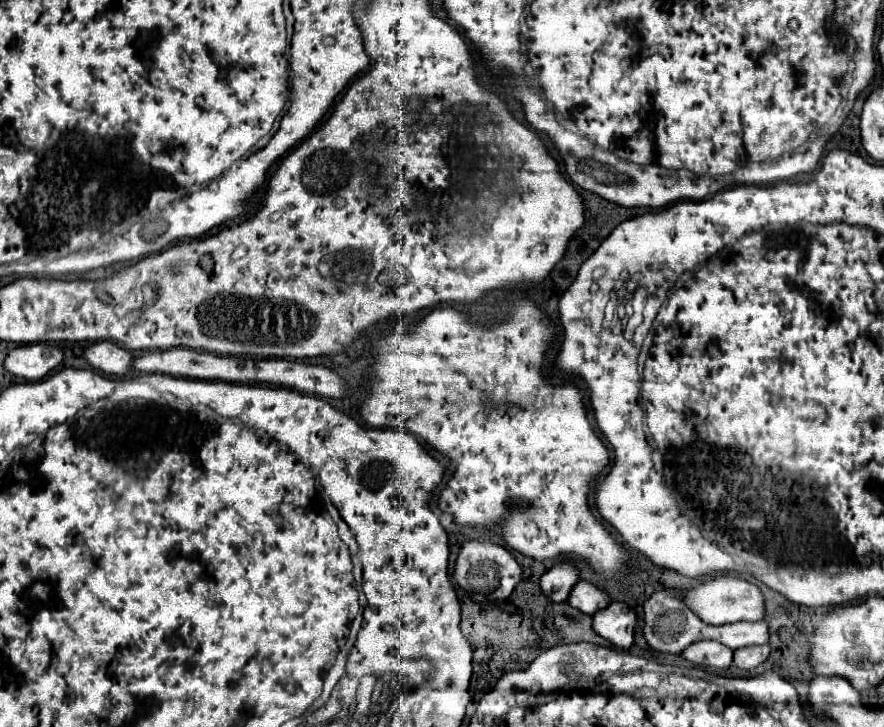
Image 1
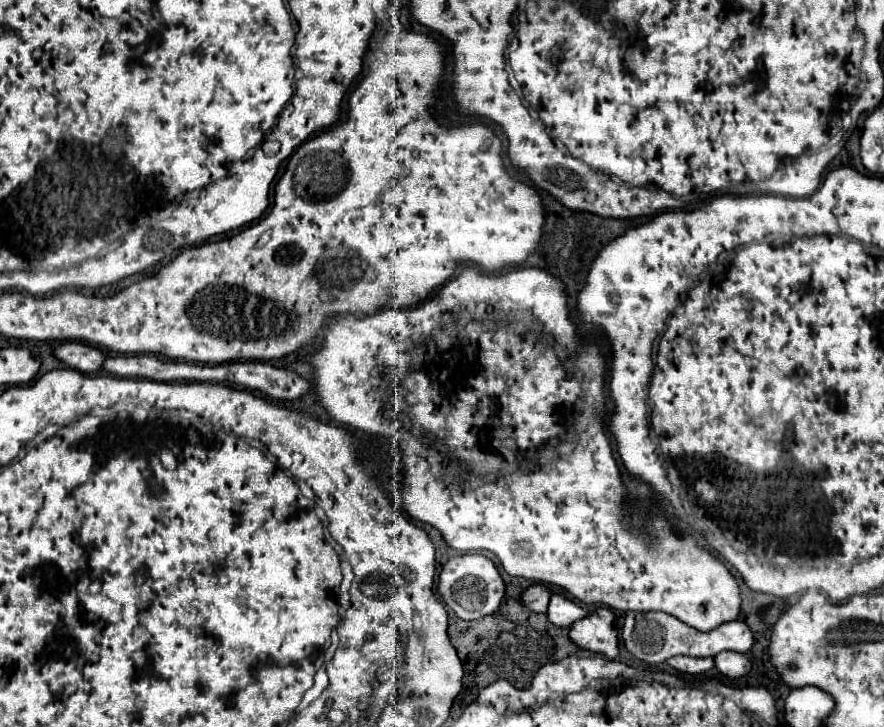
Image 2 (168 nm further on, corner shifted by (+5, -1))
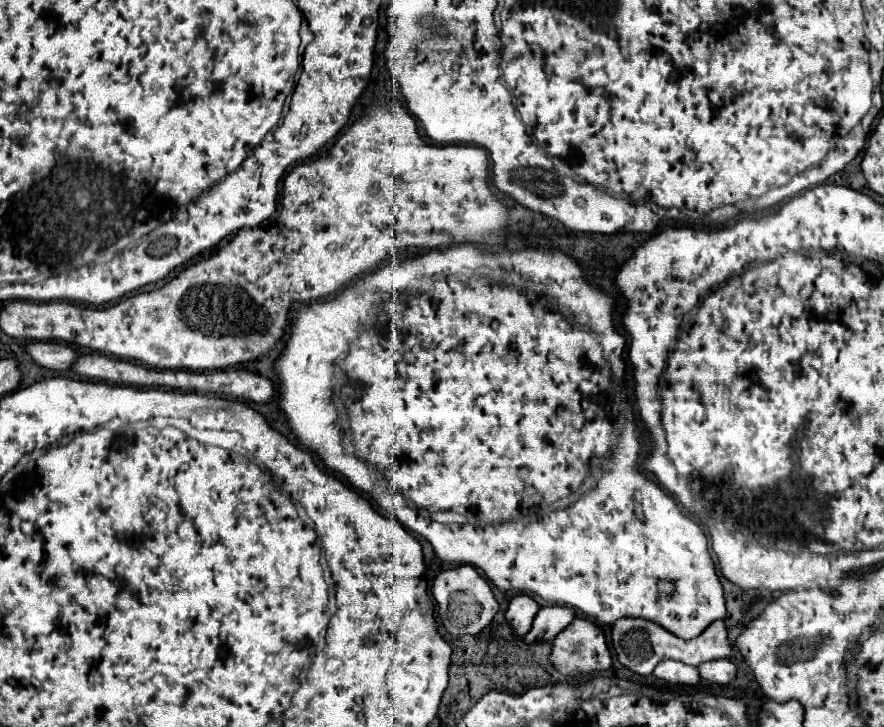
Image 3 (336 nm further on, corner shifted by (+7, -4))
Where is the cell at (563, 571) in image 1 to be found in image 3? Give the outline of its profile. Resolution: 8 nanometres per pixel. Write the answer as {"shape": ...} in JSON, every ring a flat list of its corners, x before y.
{"shape":[[518,595,518,597,514,597,514,599,510,601,510,605,508,605,504,617,506,617,508,625,512,627,514,635,520,635,520,637,522,637,522,635,526,635,526,633,530,631,532,619,534,619,536,613,538,613,536,601,532,601,532,599,526,597,526,595]]}

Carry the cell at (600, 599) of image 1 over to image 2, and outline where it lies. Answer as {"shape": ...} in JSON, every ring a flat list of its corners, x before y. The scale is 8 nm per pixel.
{"shape":[[554,594,550,598,548,618,556,626,570,626,576,620,584,618,586,614,588,614,588,608,586,606,582,606,580,602,574,602,570,598,566,598,564,594]]}

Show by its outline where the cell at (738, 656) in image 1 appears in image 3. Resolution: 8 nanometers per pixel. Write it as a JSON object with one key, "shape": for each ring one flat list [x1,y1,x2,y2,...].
{"shape":[[716,659,698,665,698,673,704,681,716,683,716,685,726,685,736,677,736,667,728,659]]}

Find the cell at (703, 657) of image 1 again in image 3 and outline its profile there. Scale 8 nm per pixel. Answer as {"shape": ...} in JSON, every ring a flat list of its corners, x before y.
{"shape":[[662,661,654,669,654,675,666,683,680,683,680,685,696,685,700,681,698,669,684,665,680,661]]}

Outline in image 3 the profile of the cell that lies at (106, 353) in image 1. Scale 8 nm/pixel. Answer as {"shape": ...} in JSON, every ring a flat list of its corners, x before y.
{"shape":[[52,341,28,343,26,345,26,353,40,367,54,369,54,371,68,369,78,357,78,353,72,347,68,347,64,343,52,343]]}

